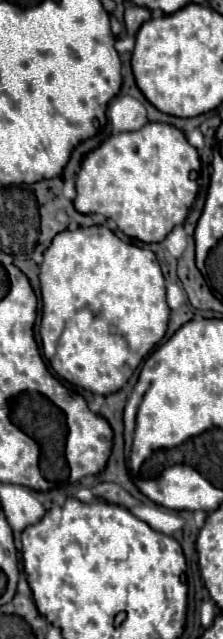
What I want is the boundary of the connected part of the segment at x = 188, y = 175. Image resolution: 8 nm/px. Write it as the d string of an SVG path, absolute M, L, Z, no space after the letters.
M148 122L136 132L112 134L82 160L74 206L82 214L98 212L112 218L130 238L146 244L162 242L174 226L186 220L198 194L198 172L198 150L188 144L182 130L162 122Z

